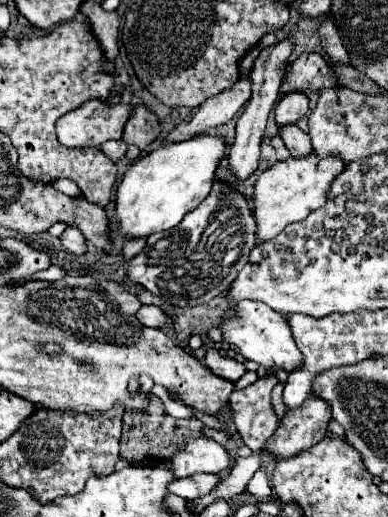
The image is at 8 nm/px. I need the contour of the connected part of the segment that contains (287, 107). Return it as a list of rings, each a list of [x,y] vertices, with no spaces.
[[[291,91],[287,95],[281,97],[277,109],[275,109],[275,119],[277,125],[285,125],[285,123],[295,123],[297,119],[301,119],[309,109],[309,97],[301,91]]]

